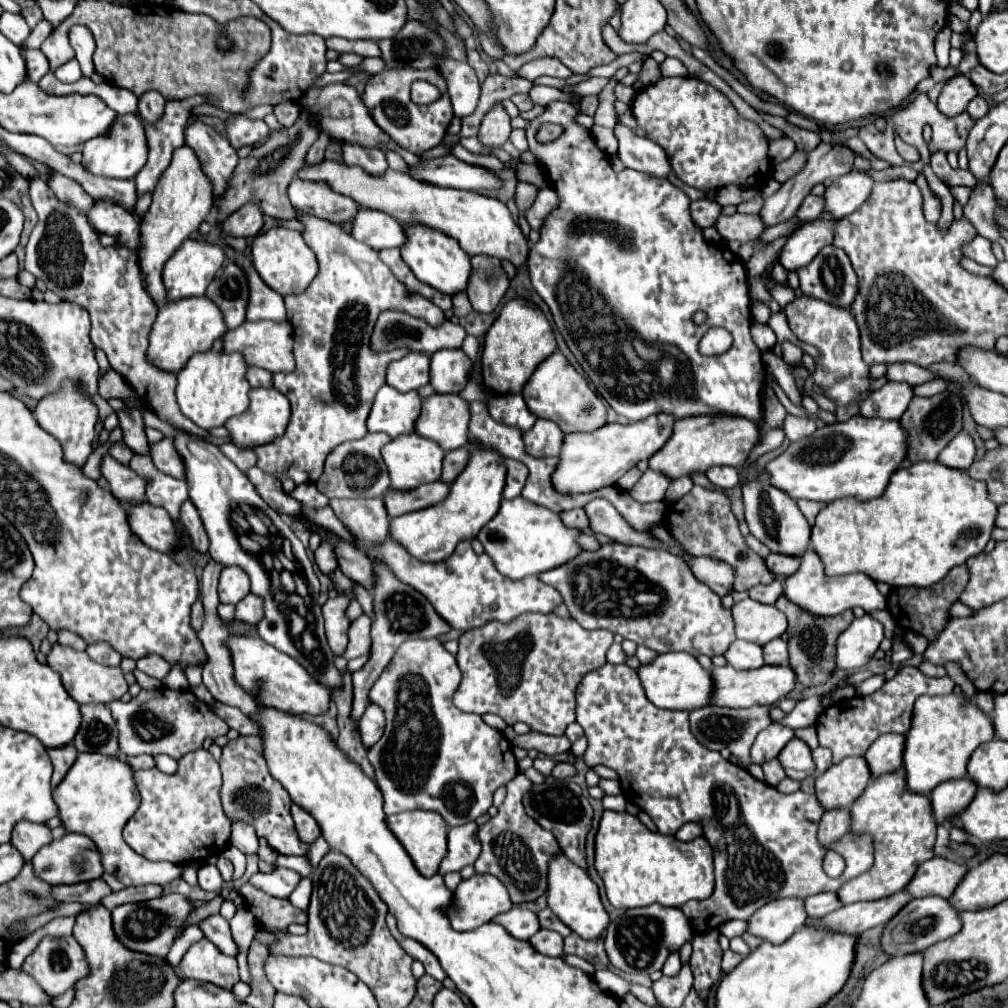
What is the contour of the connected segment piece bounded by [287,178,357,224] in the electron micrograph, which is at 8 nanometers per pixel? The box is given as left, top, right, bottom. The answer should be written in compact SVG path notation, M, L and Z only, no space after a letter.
M293 178L287 194L299 212L317 216L327 222L349 222L349 218L353 218L357 212L357 206L353 206L349 198L333 194L329 186L317 186L315 182L301 182L299 178Z

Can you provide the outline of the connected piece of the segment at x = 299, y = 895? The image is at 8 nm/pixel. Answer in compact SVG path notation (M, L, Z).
M301 878L301 882L297 884L297 888L291 892L289 900L293 902L293 906L307 910L309 906L309 894L311 894L311 880L309 878Z

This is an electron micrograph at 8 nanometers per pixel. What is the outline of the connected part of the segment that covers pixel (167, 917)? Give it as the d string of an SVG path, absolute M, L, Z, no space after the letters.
M169 894L169 896L153 898L153 900L147 900L147 902L121 904L111 912L111 920L113 920L115 936L119 936L119 940L123 942L125 948L135 950L135 952L145 952L145 954L153 952L153 954L159 956L159 954L169 952L173 938L175 938L175 932L177 932L177 928L181 928L183 920L187 918L189 912L191 912L191 904L187 902L185 896Z

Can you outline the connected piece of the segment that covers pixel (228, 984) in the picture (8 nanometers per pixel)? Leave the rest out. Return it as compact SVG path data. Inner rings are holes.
M201 938L197 944L189 946L181 962L177 964L175 974L181 980L199 980L199 982L211 982L219 988L231 990L239 982L237 972L237 960L233 956L225 956L209 942L207 938Z

